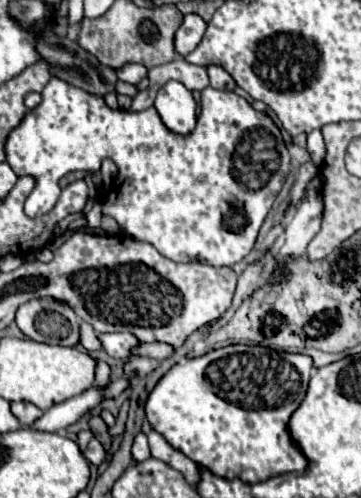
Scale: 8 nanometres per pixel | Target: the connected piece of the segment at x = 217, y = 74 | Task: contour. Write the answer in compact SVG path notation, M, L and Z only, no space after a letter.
M208 66L208 76L210 76L210 86L216 90L224 90L224 92L234 92L236 90L236 82L232 80L232 76L220 68L220 66Z

